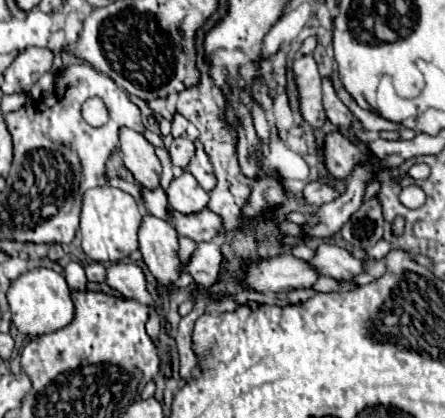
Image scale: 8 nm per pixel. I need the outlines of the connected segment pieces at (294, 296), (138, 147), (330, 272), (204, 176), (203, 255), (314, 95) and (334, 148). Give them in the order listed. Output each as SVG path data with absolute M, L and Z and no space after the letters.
M308 288L308 290L292 290L292 292L288 294L288 302L290 302L290 304L300 304L300 302L312 298L314 294L316 294L314 288Z
M120 128L120 152L126 168L134 174L136 182L154 188L160 186L158 178L162 174L162 166L158 156L154 154L154 146L144 138L142 132Z
M322 244L316 250L312 264L322 276L330 276L336 280L352 280L360 272L364 272L364 260L358 260L348 250L330 244Z
M196 140L196 150L194 150L194 158L190 160L188 172L198 180L198 184L204 190L212 190L216 186L212 164L208 162L208 156L204 154L204 148L202 148L202 144L198 140Z
M220 238L196 244L192 256L186 260L186 264L181 264L180 272L190 274L198 284L206 284L206 286L214 284L218 280L218 270L222 262L220 244L222 244Z
M300 56L294 60L294 74L298 78L300 90L300 112L312 128L322 128L326 122L326 112L322 106L322 84L314 58Z
M338 130L329 133L323 146L325 167L336 178L348 178L354 164L364 164L368 158L364 147L352 143Z

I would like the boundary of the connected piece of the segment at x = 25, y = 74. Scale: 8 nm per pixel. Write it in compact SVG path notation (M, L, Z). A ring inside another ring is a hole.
M26 48L8 66L4 78L8 84L14 86L16 92L28 90L42 74L52 68L52 60L54 54L48 48Z

